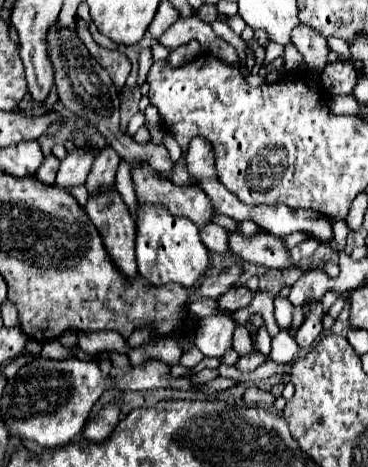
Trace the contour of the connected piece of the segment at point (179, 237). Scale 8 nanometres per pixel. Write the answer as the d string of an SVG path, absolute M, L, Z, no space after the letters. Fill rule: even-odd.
M137 201L137 267L139 275L151 281L153 285L165 285L169 281L181 283L183 287L193 287L193 283L205 277L209 263L209 251L201 243L197 227L191 219L171 215L163 203L145 203Z

